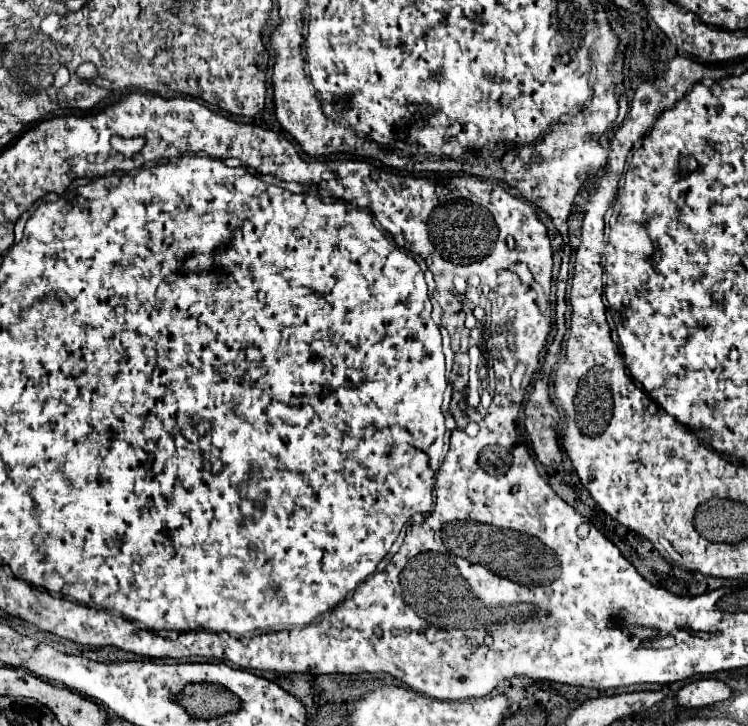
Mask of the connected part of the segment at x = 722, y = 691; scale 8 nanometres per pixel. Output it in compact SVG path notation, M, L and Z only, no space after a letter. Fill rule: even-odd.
M704 678L680 688L674 694L674 702L686 708L700 708L700 706L728 700L730 696L732 696L732 690L724 682L714 680L714 678Z

